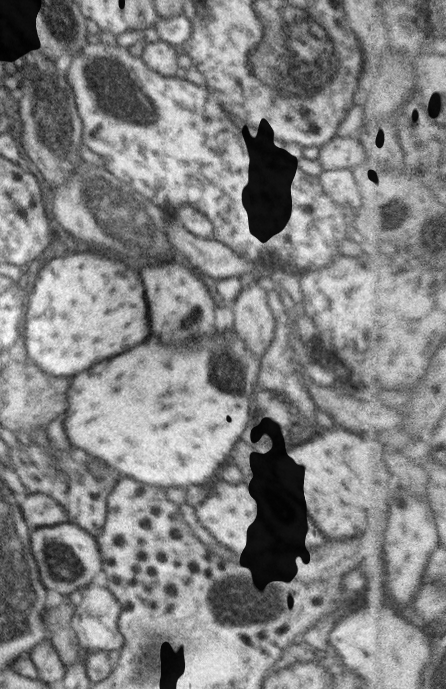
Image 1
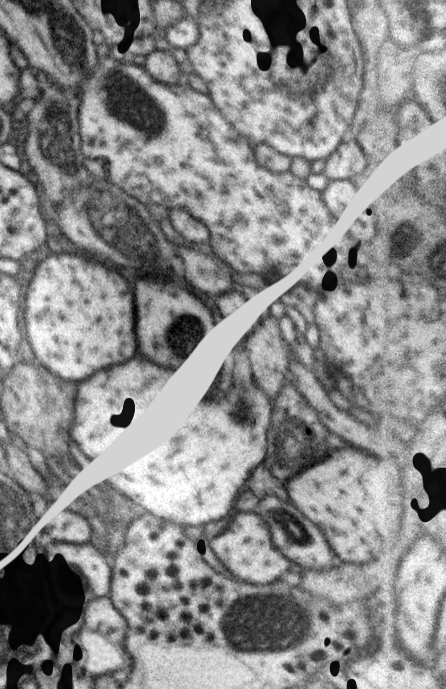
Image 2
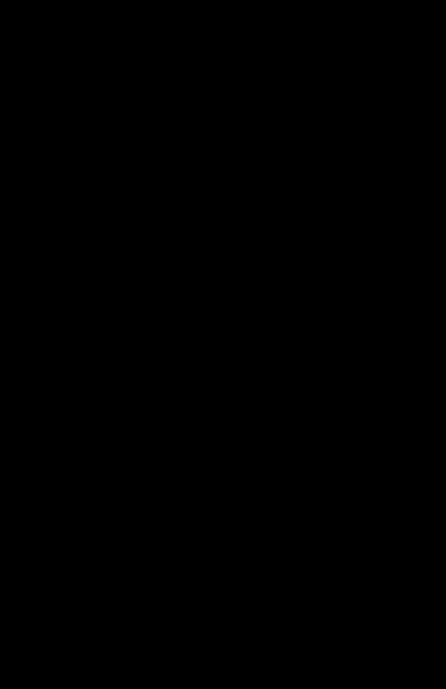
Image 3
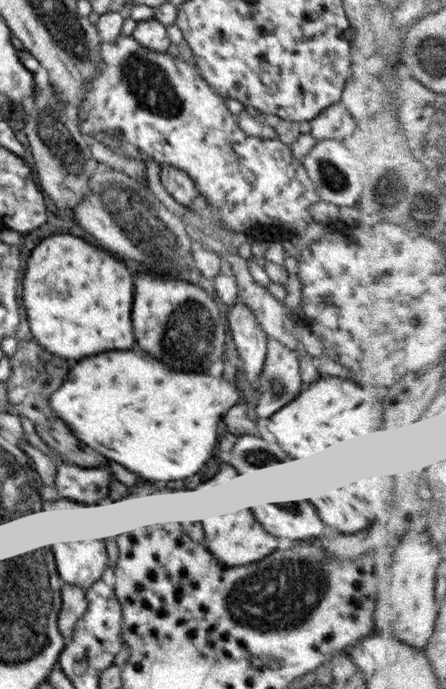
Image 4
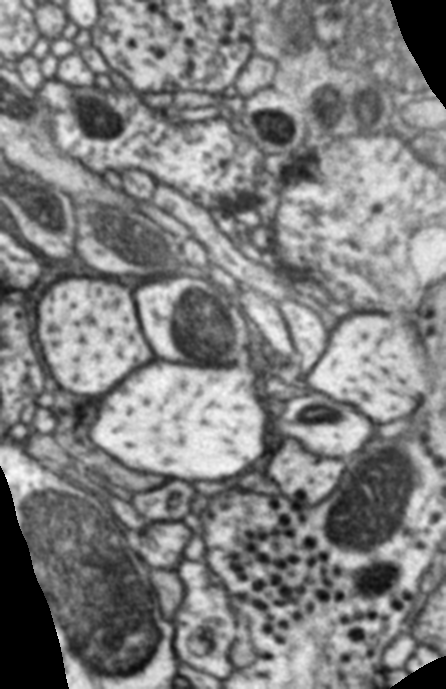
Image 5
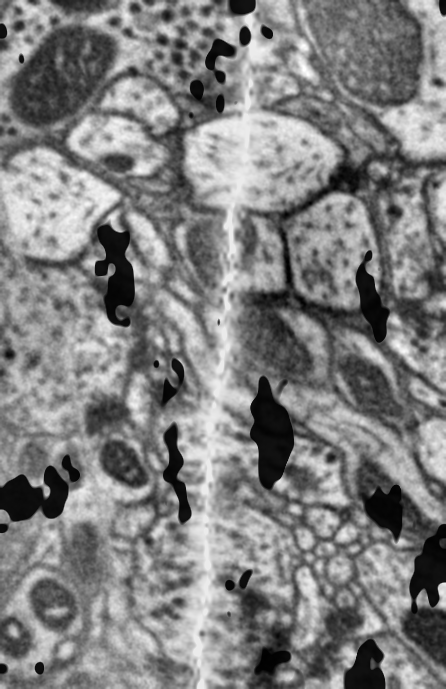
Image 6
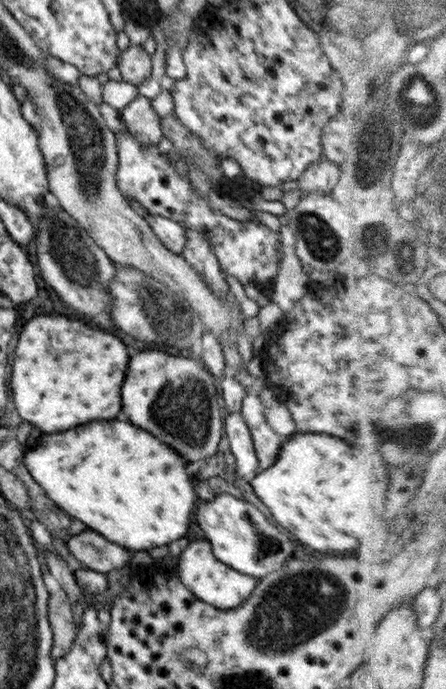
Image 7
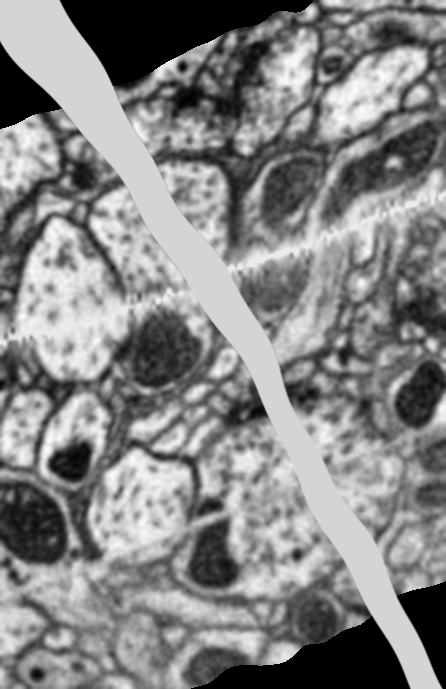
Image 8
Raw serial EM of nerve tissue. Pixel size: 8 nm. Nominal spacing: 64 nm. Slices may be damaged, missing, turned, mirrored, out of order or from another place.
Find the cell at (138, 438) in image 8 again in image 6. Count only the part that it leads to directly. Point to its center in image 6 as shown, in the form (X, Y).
(154, 250)

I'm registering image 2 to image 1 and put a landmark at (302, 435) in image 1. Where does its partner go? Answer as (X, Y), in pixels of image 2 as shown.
(320, 460)

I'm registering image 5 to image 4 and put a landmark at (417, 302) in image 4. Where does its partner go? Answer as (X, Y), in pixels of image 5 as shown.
(403, 206)

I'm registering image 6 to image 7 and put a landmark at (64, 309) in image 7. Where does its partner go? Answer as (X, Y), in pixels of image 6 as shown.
(350, 314)

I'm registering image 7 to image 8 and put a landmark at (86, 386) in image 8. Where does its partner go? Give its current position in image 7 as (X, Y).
(192, 506)

